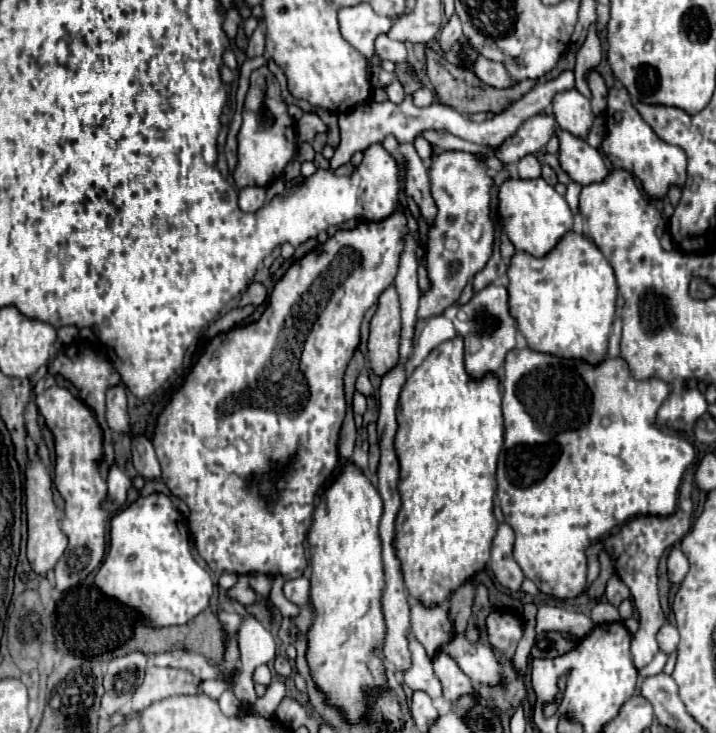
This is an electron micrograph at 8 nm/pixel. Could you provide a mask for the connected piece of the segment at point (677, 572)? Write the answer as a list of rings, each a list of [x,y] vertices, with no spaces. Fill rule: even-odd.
[[[676,545],[670,555],[668,555],[668,575],[670,575],[670,583],[672,585],[680,585],[682,579],[688,573],[688,559],[686,555],[680,551],[680,547]]]

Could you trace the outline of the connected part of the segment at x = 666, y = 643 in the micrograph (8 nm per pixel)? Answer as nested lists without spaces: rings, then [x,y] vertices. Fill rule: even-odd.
[[[664,623],[664,625],[660,627],[656,639],[658,639],[660,651],[664,651],[664,653],[672,653],[672,651],[676,649],[676,645],[678,645],[678,631],[676,631],[674,625]]]

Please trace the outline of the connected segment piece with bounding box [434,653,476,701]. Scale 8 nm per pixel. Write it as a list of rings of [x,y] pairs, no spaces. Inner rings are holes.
[[[438,653],[434,657],[434,671],[442,679],[442,689],[444,689],[444,699],[446,701],[456,701],[460,695],[476,695],[472,689],[472,681],[468,675],[462,673],[462,669],[444,653]]]

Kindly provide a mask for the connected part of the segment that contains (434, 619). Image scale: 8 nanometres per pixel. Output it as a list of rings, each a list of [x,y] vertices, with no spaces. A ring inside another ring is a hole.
[[[420,601],[412,605],[412,635],[424,645],[426,653],[434,657],[442,643],[452,637],[448,609],[442,605],[424,607]]]

